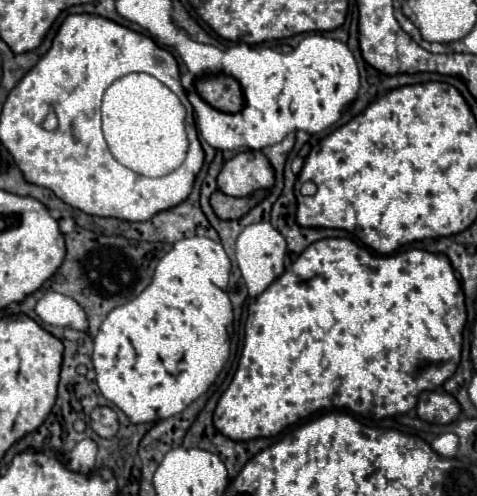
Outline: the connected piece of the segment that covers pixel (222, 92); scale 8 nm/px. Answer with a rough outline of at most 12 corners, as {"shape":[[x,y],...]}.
{"shape":[[206,76],[196,90],[212,108],[236,114],[244,106],[232,76]]}

